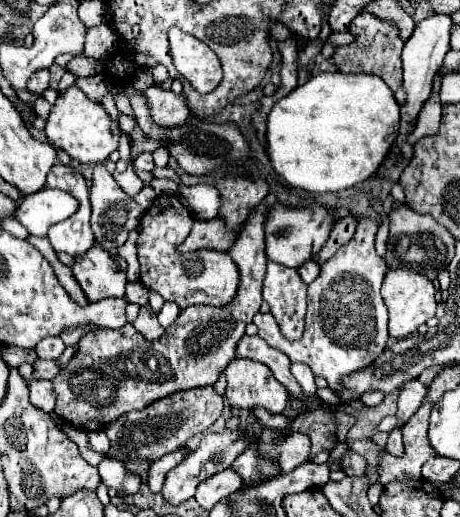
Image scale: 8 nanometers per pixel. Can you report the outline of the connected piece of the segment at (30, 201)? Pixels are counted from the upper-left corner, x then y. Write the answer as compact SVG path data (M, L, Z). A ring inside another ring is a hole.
M44 187L38 193L24 197L16 209L16 219L34 235L46 237L48 229L54 223L64 221L66 217L78 211L78 201L68 191Z

